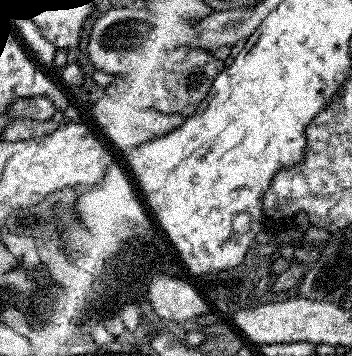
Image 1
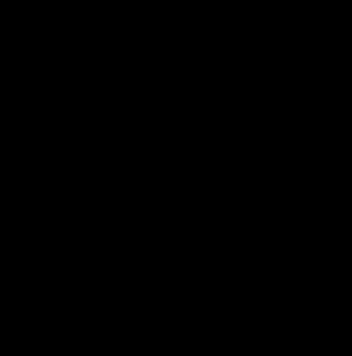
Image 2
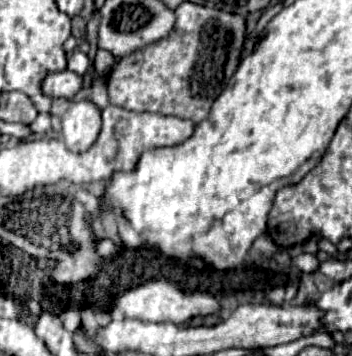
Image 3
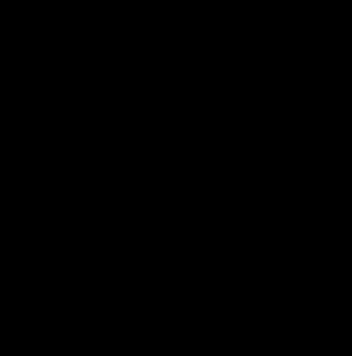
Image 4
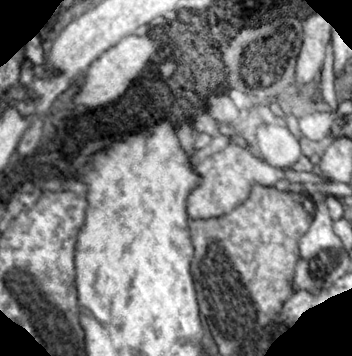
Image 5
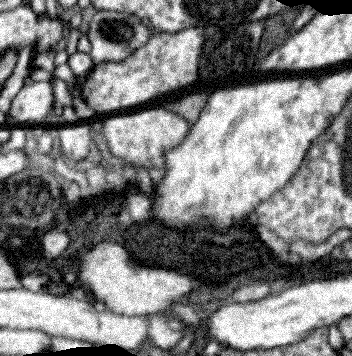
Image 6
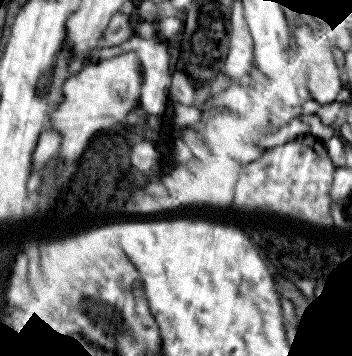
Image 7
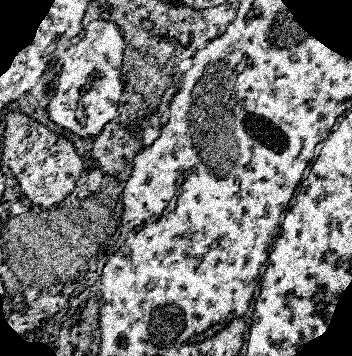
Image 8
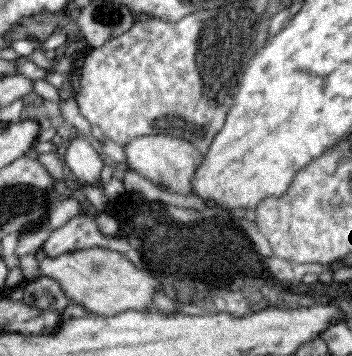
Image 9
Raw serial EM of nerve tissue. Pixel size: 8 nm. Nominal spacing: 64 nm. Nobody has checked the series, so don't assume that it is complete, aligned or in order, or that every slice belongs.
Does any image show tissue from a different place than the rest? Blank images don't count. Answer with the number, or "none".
8

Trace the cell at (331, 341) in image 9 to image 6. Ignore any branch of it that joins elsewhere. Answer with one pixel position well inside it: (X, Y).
(350, 328)

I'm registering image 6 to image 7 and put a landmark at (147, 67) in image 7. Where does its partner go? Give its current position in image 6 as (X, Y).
(64, 241)

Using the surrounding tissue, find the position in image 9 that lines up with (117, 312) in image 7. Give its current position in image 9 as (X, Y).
(348, 174)

